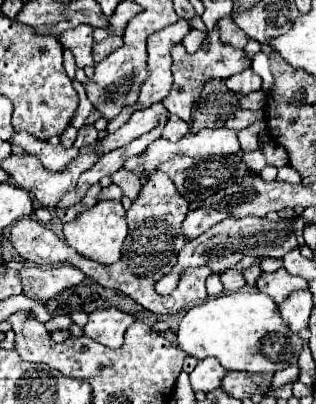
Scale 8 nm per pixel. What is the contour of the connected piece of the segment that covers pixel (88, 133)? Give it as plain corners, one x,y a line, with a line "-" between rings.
83,126
83,128
79,128
79,136
77,136
77,140
75,140
75,148
83,148
83,146
89,146
89,144
95,144
97,142
97,130
95,130
95,126

